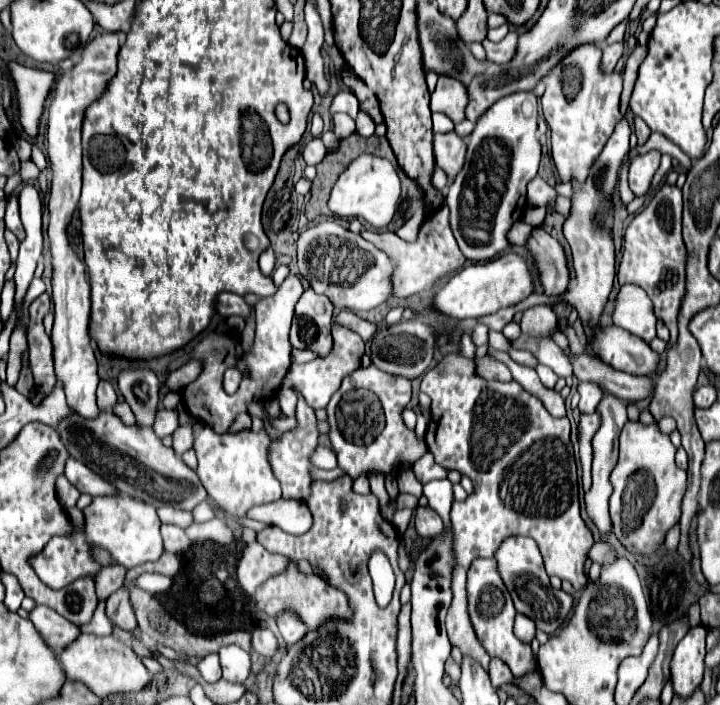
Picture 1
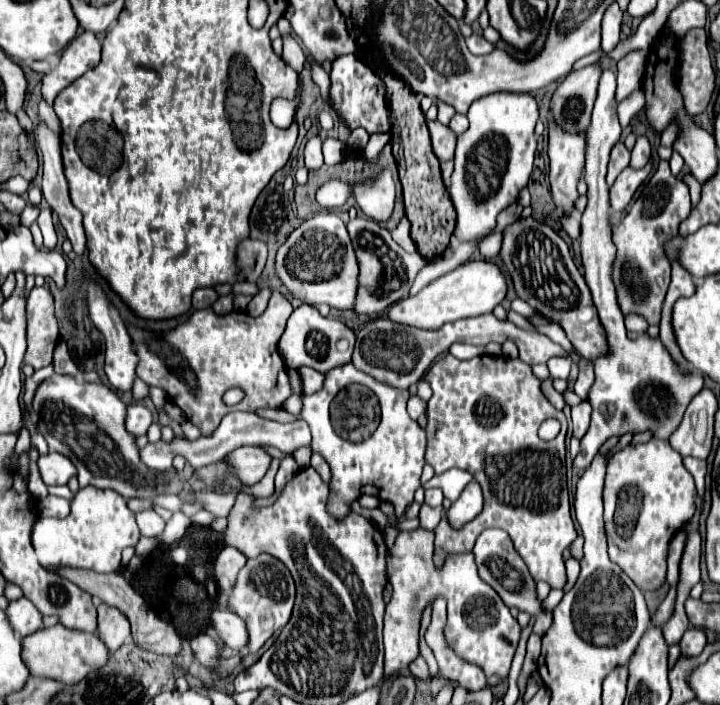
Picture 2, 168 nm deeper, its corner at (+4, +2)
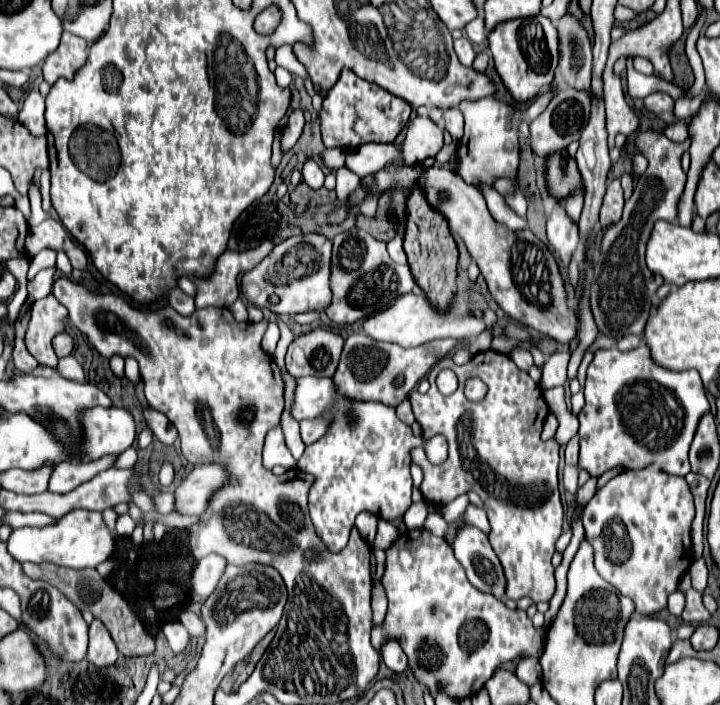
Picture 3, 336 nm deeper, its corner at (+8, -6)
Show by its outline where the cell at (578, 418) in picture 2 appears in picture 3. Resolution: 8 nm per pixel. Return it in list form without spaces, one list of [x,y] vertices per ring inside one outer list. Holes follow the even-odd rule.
[[[575,436],[565,448],[565,464],[577,464],[577,452],[579,452],[579,438]]]

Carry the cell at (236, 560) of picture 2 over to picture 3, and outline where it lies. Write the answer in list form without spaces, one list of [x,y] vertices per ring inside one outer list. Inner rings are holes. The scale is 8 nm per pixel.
[[[209,554],[209,556],[201,558],[195,564],[193,574],[191,574],[191,590],[199,598],[205,600],[215,590],[219,578],[221,578],[221,572],[225,570],[225,564],[227,564],[225,558],[217,556],[217,554]]]

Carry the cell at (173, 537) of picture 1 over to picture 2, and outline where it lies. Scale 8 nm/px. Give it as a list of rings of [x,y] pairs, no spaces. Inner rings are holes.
[[[145,510],[145,512],[137,514],[137,526],[139,526],[143,536],[159,538],[163,534],[163,530],[165,530],[165,520],[157,512]]]

